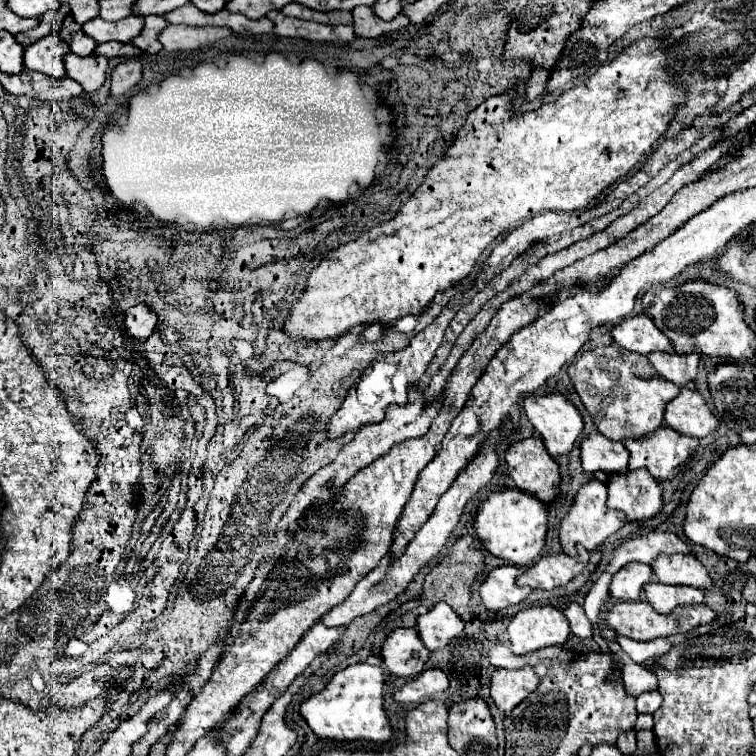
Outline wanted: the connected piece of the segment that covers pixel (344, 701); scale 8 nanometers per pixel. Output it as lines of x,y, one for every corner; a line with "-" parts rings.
366,663
350,665
338,671
322,693
316,693
308,701
304,701
300,707
300,715
308,721
310,729
320,739
388,741
394,731
382,703
384,685
386,683
380,667
372,667

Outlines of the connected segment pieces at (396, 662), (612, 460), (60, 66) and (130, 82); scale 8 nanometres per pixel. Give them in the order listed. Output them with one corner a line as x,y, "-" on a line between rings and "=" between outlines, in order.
414,627
394,629
382,645
382,657
386,669
396,677
414,679
424,671
426,661
430,659
430,651
422,645
420,635
=
592,433
582,441
580,447
582,467
588,473
604,471
612,473
626,473
628,471
628,449
620,441
610,441
602,433
=
56,33
42,37
32,43
24,51
24,67
30,71
46,73
54,79
62,79
66,75
62,57
68,53
68,43
64,43
=
128,59
120,65
116,65
116,69
112,71
112,89
110,95
114,99
118,99
120,95
124,95
126,91
130,91
140,79
142,79
142,65
138,59

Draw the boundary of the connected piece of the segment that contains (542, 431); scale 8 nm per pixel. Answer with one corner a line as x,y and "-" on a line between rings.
530,395
524,399
524,409
528,419
536,427
536,435
544,441
544,447
552,457
568,455
574,449
576,439
584,431
584,419
582,413
564,395
544,395
544,397

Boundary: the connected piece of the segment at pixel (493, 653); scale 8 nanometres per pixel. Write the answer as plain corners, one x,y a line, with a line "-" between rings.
498,645
498,647
490,649
490,651
488,651
488,657
490,657
490,665
494,665
494,667
504,667
504,669
510,670
524,667
524,665
520,663
522,657
514,655
506,645

